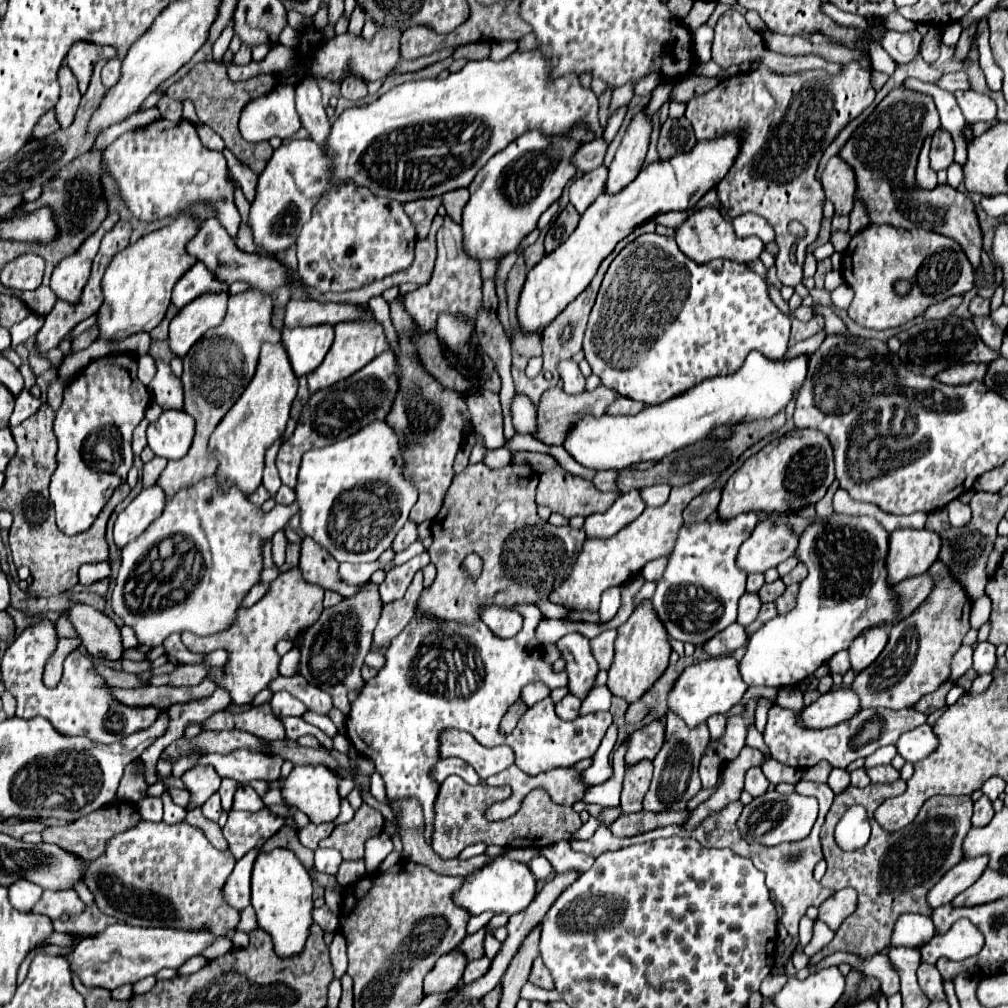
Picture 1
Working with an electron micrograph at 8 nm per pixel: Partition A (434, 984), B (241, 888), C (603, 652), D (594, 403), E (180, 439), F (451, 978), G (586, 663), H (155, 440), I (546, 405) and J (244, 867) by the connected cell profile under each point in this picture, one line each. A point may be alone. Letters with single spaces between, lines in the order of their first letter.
A F
B J
C
D I
E H
G

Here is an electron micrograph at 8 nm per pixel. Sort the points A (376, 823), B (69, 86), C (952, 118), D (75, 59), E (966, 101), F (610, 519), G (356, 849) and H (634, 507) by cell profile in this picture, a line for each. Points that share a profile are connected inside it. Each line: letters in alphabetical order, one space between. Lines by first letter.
A G
B
C
D
E
F H

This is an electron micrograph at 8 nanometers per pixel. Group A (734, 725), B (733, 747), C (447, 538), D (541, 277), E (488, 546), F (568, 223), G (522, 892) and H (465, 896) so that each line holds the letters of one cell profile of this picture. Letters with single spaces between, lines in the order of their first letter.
A B
C E
D
F
G H

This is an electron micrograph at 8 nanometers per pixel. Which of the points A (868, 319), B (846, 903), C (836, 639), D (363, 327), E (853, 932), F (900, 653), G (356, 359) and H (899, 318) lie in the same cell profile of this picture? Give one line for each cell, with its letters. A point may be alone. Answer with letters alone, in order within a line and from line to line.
A H
B
C
D G
E
F

